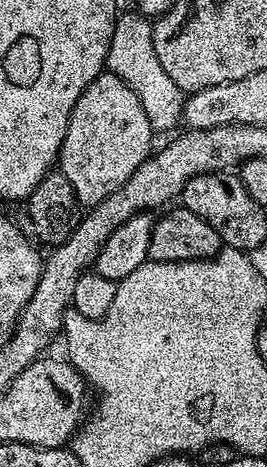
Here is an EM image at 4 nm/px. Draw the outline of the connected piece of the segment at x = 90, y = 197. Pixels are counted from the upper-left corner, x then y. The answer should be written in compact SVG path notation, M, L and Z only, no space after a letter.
M105 70L82 90L78 102L74 102L66 138L60 147L58 168L70 186L74 186L81 206L93 206L110 197L142 166L153 151L152 139L150 118L146 118L138 94L120 76Z

